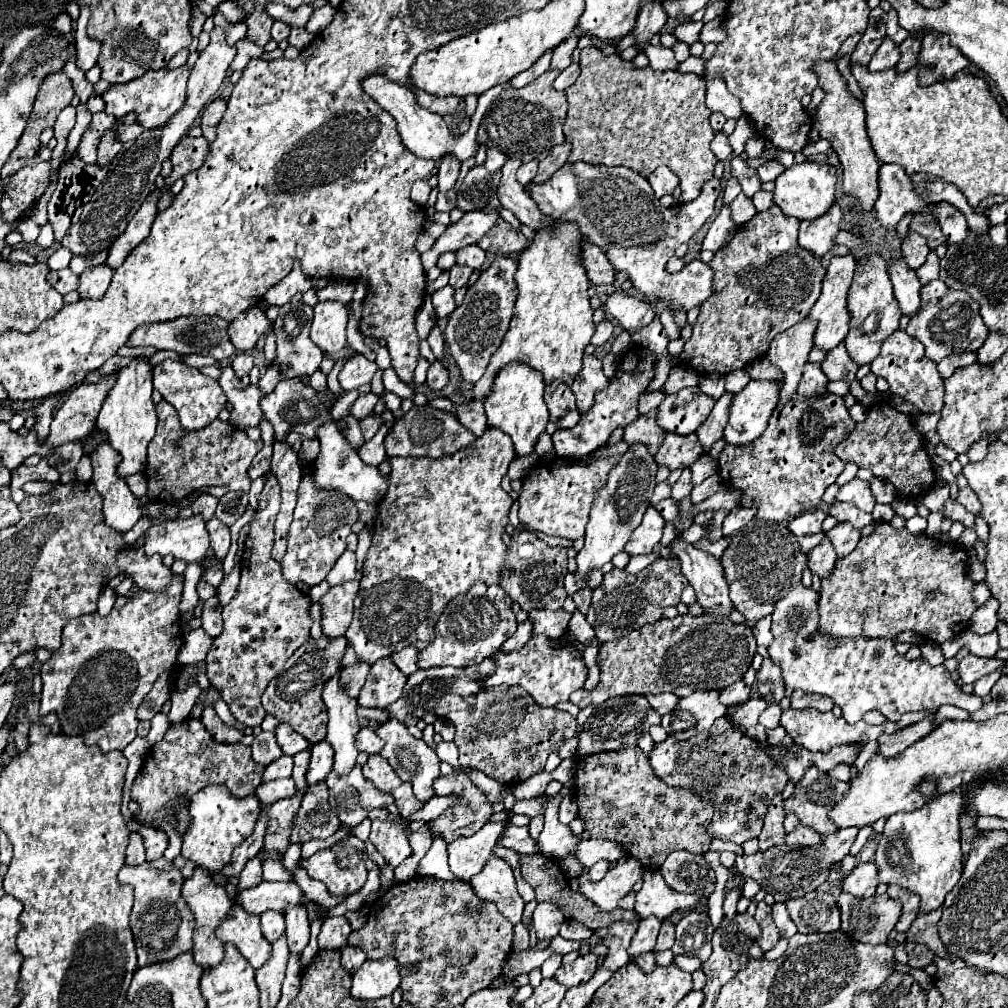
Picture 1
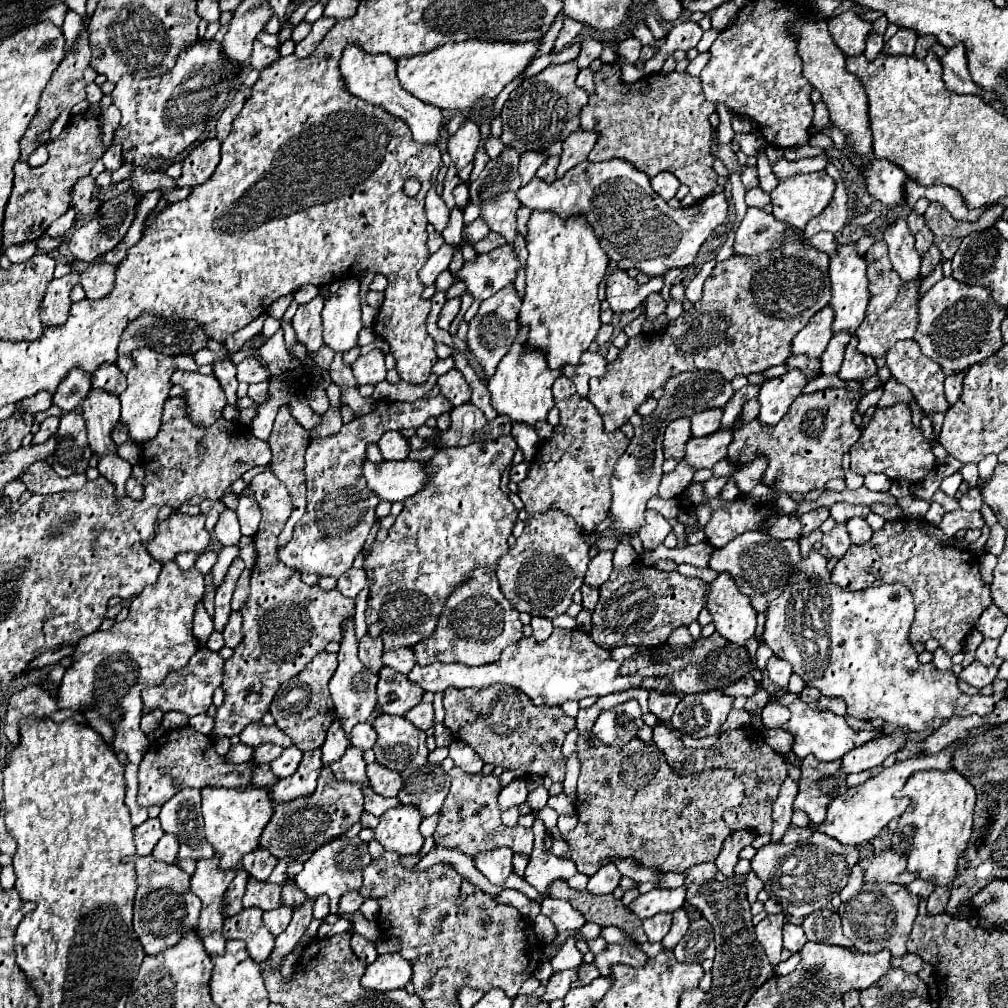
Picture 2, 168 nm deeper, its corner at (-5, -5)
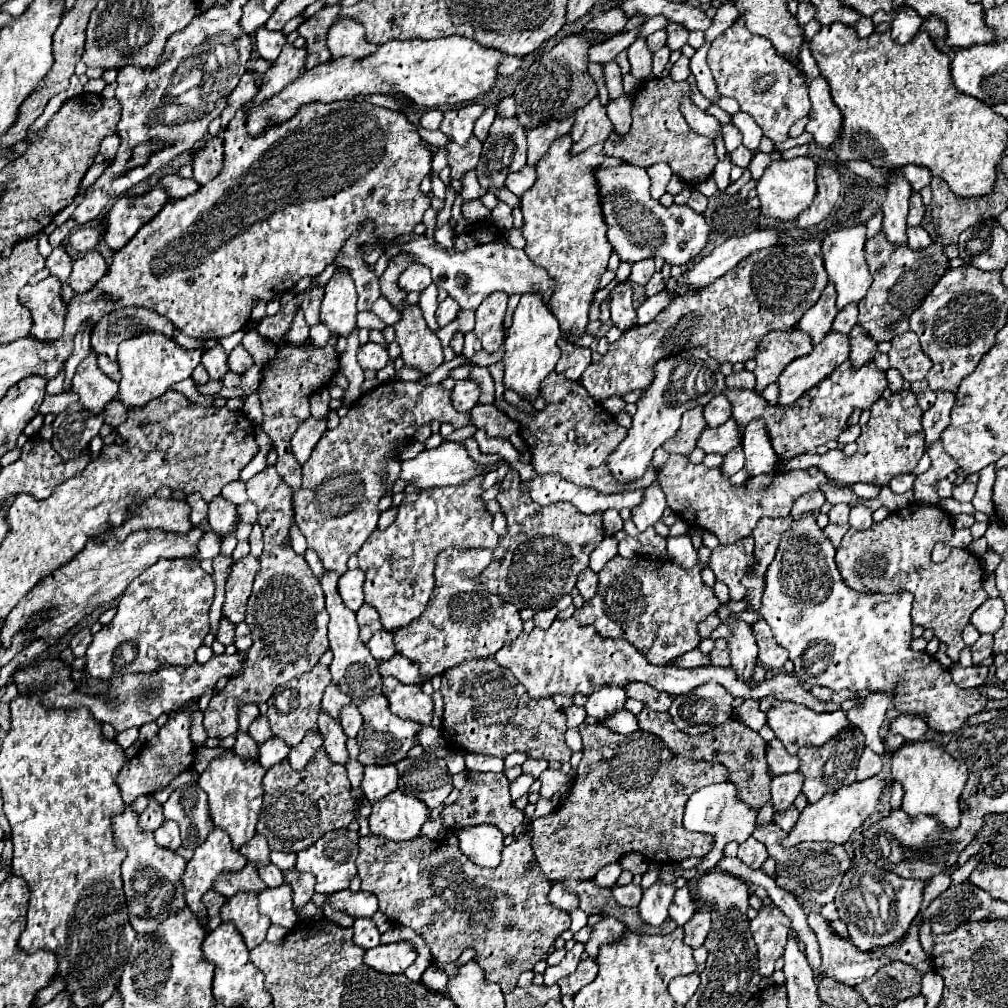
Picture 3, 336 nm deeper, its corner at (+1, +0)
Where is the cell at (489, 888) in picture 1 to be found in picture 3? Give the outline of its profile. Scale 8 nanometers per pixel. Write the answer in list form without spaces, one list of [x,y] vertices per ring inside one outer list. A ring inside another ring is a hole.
[[[474,825],[456,829],[458,847],[462,853],[480,867],[498,867],[504,849],[504,835],[494,825]]]

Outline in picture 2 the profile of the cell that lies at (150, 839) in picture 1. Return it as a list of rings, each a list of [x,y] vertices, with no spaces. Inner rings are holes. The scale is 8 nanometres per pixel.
[[[164,834],[158,844],[154,846],[152,850],[152,858],[160,860],[160,862],[168,862],[172,864],[174,862],[174,856],[176,856],[176,848],[178,848],[178,838],[174,834]]]

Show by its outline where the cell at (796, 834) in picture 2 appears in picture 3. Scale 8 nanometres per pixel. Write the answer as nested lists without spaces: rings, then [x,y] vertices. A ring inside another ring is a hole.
[[[792,805],[790,809],[786,809],[786,813],[774,813],[774,823],[788,833],[794,827],[794,823],[798,821],[798,815],[800,815],[798,809]]]

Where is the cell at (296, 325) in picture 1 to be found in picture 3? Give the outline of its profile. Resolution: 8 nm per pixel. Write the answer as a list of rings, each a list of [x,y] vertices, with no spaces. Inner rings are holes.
[[[312,287],[306,291],[302,303],[300,303],[300,309],[304,311],[306,315],[306,323],[312,327],[318,323],[318,313],[320,313],[320,303],[322,303],[322,297],[324,297],[324,289],[322,287]]]

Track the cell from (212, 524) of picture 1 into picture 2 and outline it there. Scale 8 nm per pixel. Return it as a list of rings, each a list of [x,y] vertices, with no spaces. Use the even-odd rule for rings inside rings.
[[[226,510],[224,514],[220,514],[218,524],[214,526],[214,534],[216,538],[224,544],[224,546],[236,546],[240,540],[240,526],[238,526],[238,518],[234,510]]]

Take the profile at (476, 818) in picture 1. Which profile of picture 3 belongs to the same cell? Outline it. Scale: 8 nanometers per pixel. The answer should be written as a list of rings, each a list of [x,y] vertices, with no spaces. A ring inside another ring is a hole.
[[[462,771],[462,773],[454,775],[452,779],[454,779],[454,787],[460,789],[460,797],[458,797],[456,803],[444,807],[444,811],[442,811],[444,827],[448,831],[456,831],[456,829],[472,827],[472,825],[482,825],[482,823],[490,823],[490,825],[496,825],[504,835],[512,835],[522,825],[524,813],[518,811],[512,805],[510,789],[508,789],[510,783],[508,783],[504,773]]]

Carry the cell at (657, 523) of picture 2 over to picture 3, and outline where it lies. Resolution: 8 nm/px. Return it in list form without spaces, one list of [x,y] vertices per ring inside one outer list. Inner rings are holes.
[[[656,481],[648,489],[644,489],[642,505],[636,505],[632,509],[632,521],[636,523],[636,527],[640,531],[644,531],[646,527],[650,527],[656,521],[660,521],[664,509],[666,509],[666,495],[662,493],[660,483]]]

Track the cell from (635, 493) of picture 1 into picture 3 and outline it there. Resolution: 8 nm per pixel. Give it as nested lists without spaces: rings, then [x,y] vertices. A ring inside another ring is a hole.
[[[698,347],[692,351],[684,351],[680,355],[672,355],[660,359],[654,365],[654,381],[636,401],[636,415],[632,417],[632,427],[628,437],[618,445],[618,449],[610,455],[608,467],[612,475],[622,483],[632,483],[644,475],[652,461],[654,449],[662,447],[664,441],[676,435],[680,417],[686,409],[708,405],[716,395],[724,391],[724,375],[720,373],[720,365],[706,355],[706,349]]]

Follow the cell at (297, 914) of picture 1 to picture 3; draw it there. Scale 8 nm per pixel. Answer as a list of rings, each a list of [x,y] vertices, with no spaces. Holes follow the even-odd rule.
[[[266,861],[266,865],[262,865],[262,869],[258,869],[258,871],[260,871],[262,881],[264,881],[268,887],[278,887],[278,885],[284,883],[282,871],[280,871],[276,865],[272,865],[270,861]]]

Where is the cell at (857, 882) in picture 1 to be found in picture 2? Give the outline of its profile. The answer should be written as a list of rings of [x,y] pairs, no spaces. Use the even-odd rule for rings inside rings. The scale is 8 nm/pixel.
[[[894,850],[880,852],[864,872],[864,884],[908,884],[914,878],[914,874],[906,872],[906,858],[902,854],[896,854]]]

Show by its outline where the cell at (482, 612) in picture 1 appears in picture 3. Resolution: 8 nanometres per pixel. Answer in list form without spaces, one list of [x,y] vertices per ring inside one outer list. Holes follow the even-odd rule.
[[[450,547],[450,549],[444,549],[442,553],[438,553],[436,571],[434,571],[436,587],[434,587],[434,593],[432,593],[432,597],[426,605],[426,611],[422,613],[422,617],[418,617],[418,621],[412,621],[410,625],[406,625],[406,629],[396,629],[392,633],[396,653],[404,655],[412,663],[418,663],[420,673],[424,677],[440,675],[446,669],[450,669],[450,667],[454,667],[462,661],[468,661],[468,659],[490,657],[498,649],[502,649],[502,645],[514,641],[514,637],[518,637],[522,633],[522,619],[520,619],[518,609],[514,605],[502,601],[500,597],[486,593],[482,583],[478,583],[478,573],[482,569],[486,569],[490,561],[492,561],[492,551],[490,549]]]

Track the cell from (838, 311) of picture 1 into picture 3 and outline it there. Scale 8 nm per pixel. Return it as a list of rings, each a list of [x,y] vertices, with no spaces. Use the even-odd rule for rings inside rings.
[[[864,225],[838,229],[838,231],[830,233],[822,243],[824,267],[828,271],[830,281],[836,285],[836,293],[838,293],[838,309],[844,309],[848,303],[858,303],[870,289],[872,275],[866,265],[864,243],[866,243],[866,227]]]

